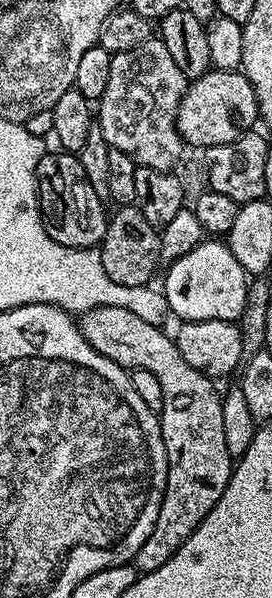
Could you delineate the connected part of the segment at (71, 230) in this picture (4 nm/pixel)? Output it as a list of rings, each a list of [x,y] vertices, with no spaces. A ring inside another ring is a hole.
[[[63,150],[45,151],[44,157],[38,162],[36,167],[36,190],[40,198],[40,217],[46,226],[46,234],[54,238],[62,246],[71,248],[94,248],[104,240],[106,226],[108,225],[109,213],[104,212],[105,201],[94,194],[94,186],[90,186],[90,178],[86,170],[82,170],[82,162],[79,155]]]

